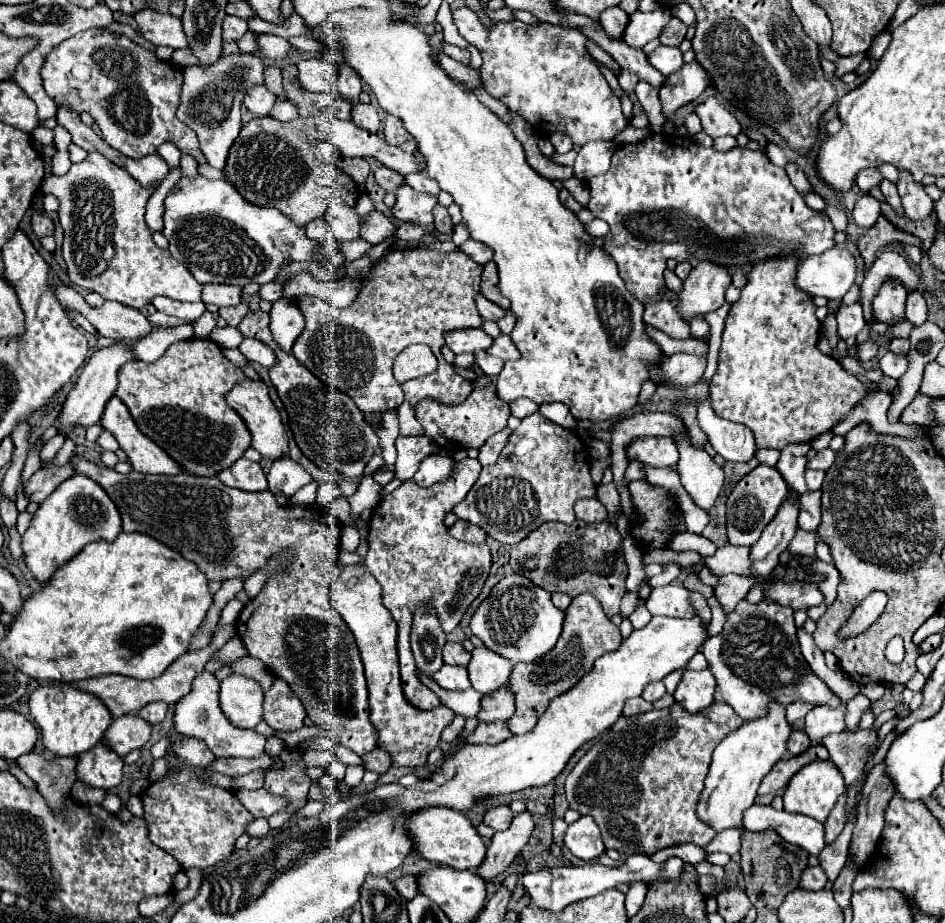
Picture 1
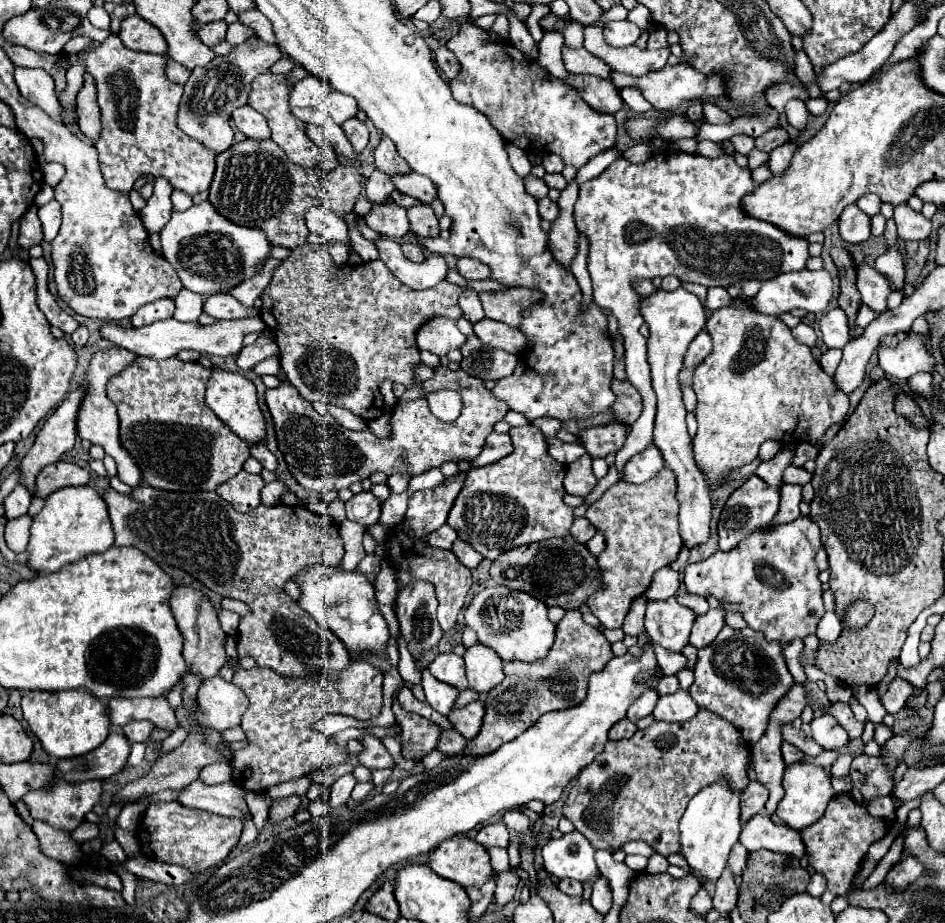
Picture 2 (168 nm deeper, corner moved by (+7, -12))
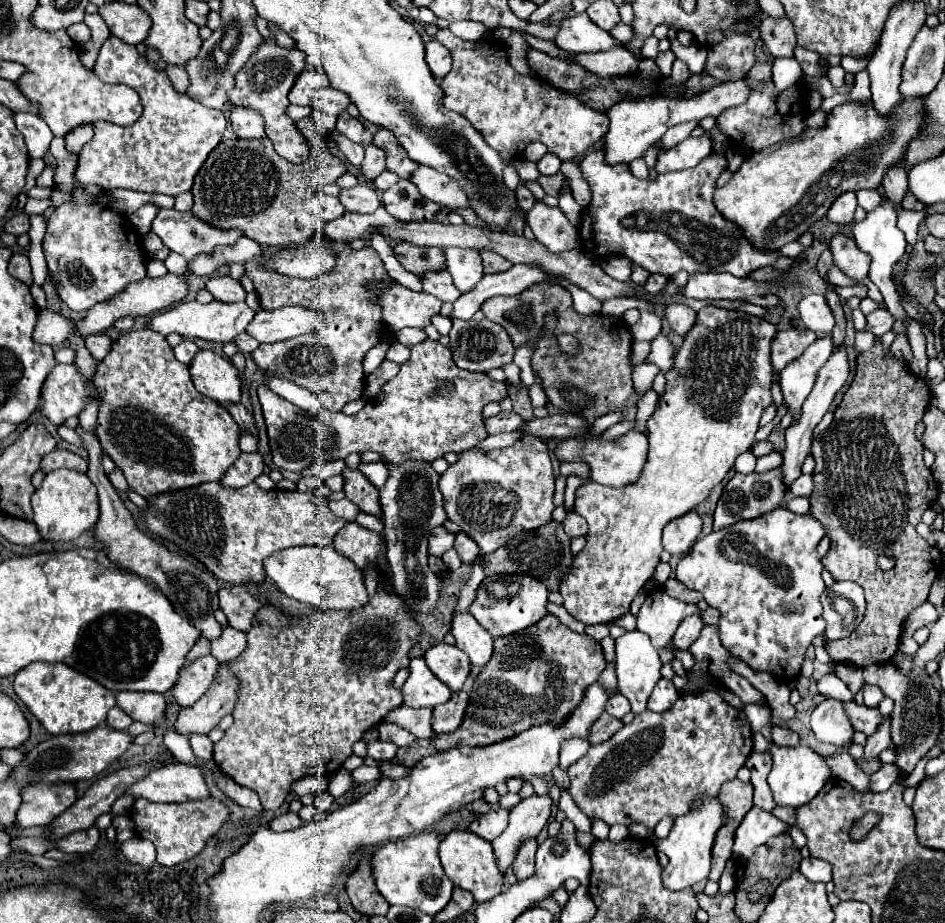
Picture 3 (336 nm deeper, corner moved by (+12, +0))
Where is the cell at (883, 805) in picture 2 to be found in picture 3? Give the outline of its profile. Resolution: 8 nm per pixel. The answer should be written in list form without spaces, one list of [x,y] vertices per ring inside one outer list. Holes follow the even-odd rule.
[[[837,753],[825,757],[827,765],[831,767],[833,775],[847,781],[855,791],[859,793],[869,793],[869,775],[865,775],[853,761],[849,753]]]

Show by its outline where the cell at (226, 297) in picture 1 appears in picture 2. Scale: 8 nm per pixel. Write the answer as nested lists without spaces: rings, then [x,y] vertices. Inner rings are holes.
[[[230,293],[210,295],[204,303],[204,311],[208,315],[212,315],[214,319],[244,319],[244,317],[256,317],[258,315],[256,307],[244,307]]]

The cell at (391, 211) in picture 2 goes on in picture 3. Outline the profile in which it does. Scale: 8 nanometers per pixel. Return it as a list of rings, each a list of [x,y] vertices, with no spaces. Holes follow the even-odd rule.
[[[369,185],[343,189],[339,199],[347,211],[355,211],[355,213],[375,213],[383,205],[377,197],[377,191]]]

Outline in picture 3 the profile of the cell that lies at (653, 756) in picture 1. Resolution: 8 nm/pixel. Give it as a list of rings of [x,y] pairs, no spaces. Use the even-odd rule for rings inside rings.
[[[711,691],[685,693],[669,711],[655,713],[647,709],[635,715],[629,725],[623,725],[623,729],[609,741],[591,745],[587,755],[567,769],[571,777],[569,793],[589,819],[601,819],[607,825],[621,823],[625,827],[643,823],[653,831],[663,817],[679,817],[687,813],[691,799],[697,795],[719,795],[721,785],[737,777],[737,771],[745,765],[751,751],[751,727],[743,709],[727,705]]]

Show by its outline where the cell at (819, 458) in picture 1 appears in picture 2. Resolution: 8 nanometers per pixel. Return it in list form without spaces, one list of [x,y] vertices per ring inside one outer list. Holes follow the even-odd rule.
[[[794,465],[786,467],[782,473],[784,483],[800,483],[802,485],[802,483],[808,483],[810,479],[812,479],[812,475],[808,471],[804,471],[802,467],[794,467]]]

